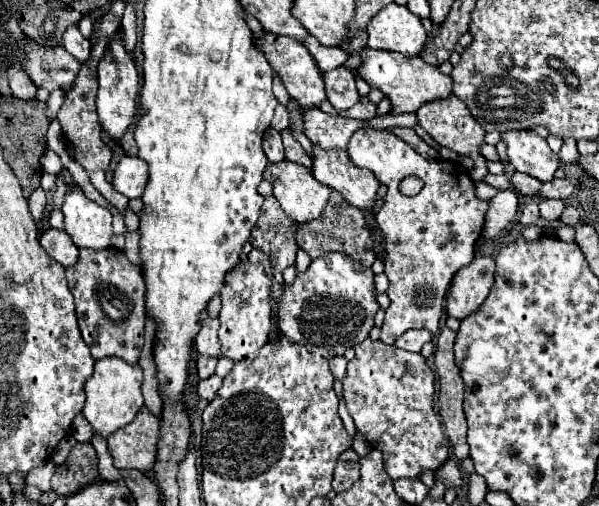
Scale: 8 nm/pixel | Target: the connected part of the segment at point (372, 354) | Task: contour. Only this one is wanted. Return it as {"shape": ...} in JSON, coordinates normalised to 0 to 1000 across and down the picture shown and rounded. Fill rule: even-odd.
{"shape":[[[611,670],[604,682],[591,686],[594,706],[581,717],[581,741],[574,749],[574,789],[584,824],[594,836],[598,856],[604,856],[618,883],[634,887],[641,899],[644,935],[654,947],[698,947],[708,931],[728,931],[751,907],[755,879],[741,860],[735,820],[725,812],[725,729],[711,717],[705,698],[681,698],[661,682],[644,682],[634,670]]]}

